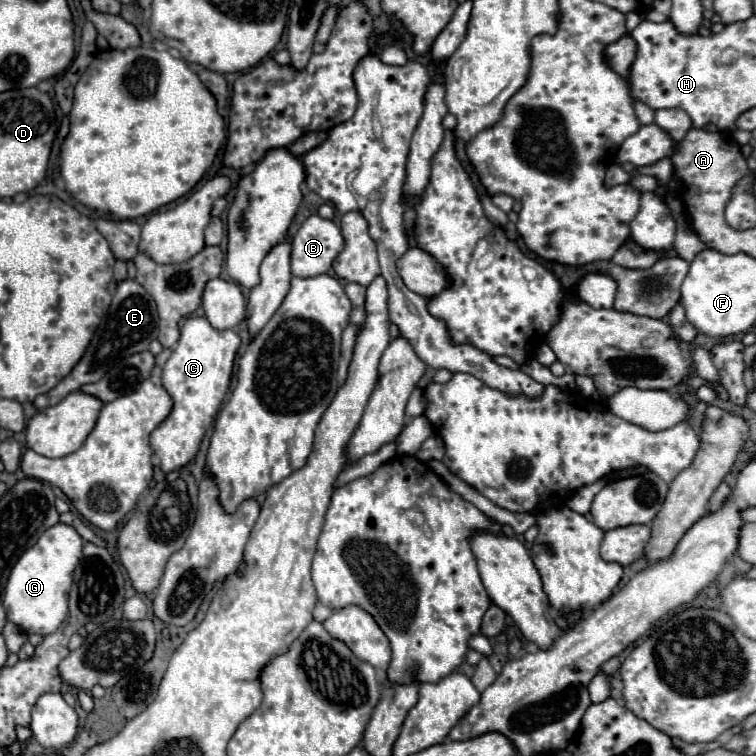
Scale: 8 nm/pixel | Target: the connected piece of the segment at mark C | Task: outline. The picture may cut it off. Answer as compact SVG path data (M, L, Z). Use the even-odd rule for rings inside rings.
M189 317L181 327L177 349L163 367L163 387L173 399L173 411L151 433L151 449L161 461L161 471L169 473L185 467L199 451L207 427L213 423L231 383L233 361L241 339L235 331L219 331L205 317Z

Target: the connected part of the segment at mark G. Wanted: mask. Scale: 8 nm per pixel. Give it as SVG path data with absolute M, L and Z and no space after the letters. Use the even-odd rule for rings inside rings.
M57 523L55 527L47 529L39 537L39 541L19 557L19 561L15 563L9 575L9 583L3 599L7 619L25 633L47 635L57 631L63 619L67 617L71 579L81 559L81 549L83 549L83 539L75 531L75 527Z

